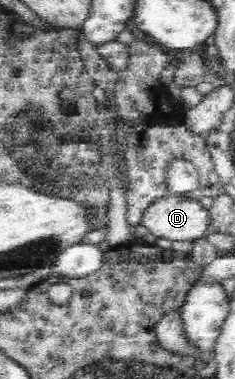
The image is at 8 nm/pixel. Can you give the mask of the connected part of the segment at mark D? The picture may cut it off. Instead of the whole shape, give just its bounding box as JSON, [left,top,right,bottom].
[142,193,215,242]

